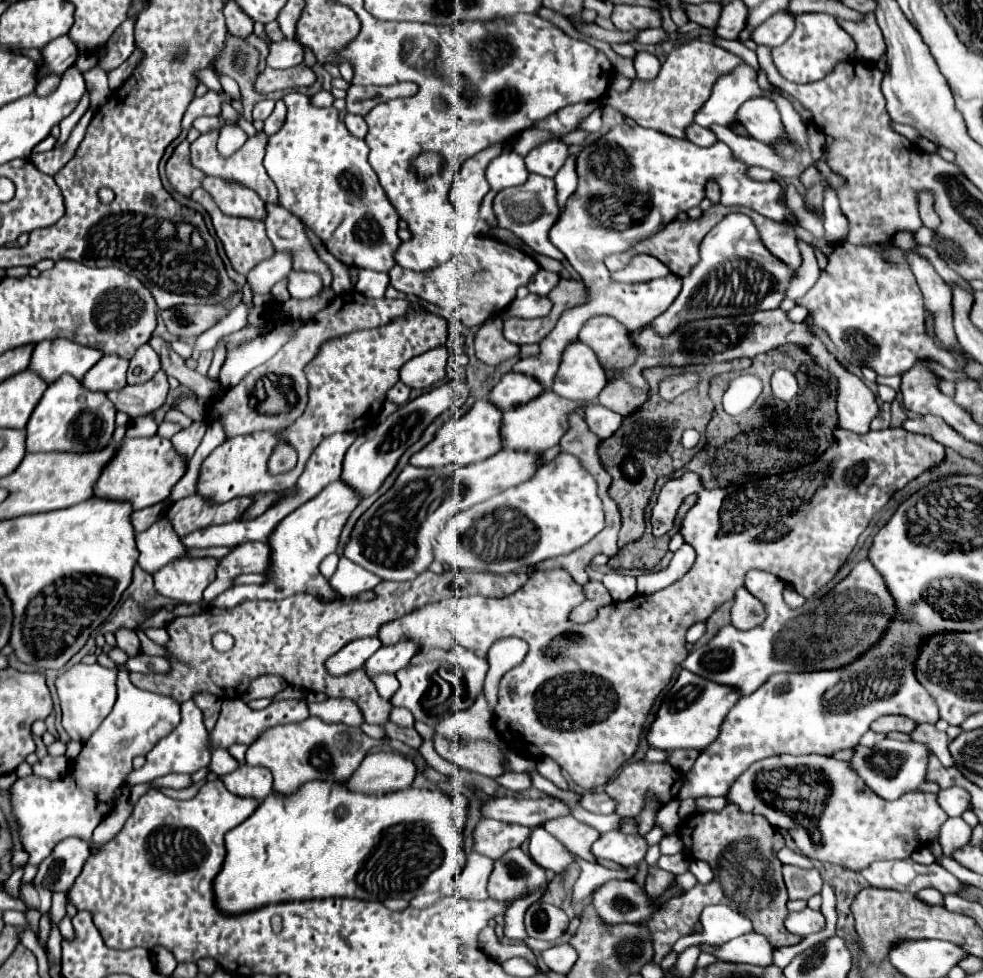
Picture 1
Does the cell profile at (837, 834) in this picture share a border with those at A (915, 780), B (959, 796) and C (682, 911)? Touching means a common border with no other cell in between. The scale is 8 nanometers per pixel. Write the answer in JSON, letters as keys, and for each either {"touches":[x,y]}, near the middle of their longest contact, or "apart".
{"A":{"touches":[873,789]},"B":{"touches":[941,807]},"C":{"touches":[757,813]}}

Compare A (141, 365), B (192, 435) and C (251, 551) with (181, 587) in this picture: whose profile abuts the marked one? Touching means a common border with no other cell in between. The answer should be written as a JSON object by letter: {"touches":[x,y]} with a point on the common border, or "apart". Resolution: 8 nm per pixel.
{"A":"apart","B":"apart","C":{"touches":[216,567]}}

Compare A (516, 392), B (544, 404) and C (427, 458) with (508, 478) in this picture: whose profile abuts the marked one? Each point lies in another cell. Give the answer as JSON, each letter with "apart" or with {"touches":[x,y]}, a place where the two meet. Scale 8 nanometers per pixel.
{"A":"apart","B":{"touches":[520,452]},"C":{"touches":[454,464]}}

